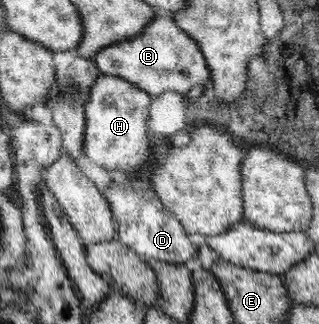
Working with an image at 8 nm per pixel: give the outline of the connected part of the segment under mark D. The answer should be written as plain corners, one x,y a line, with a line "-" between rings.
112,180
103,195
113,210
119,242
133,249
143,261
185,265
189,260
197,260
197,248
189,240
182,223
162,204
153,188
149,188
145,193
137,192
130,183
116,183

